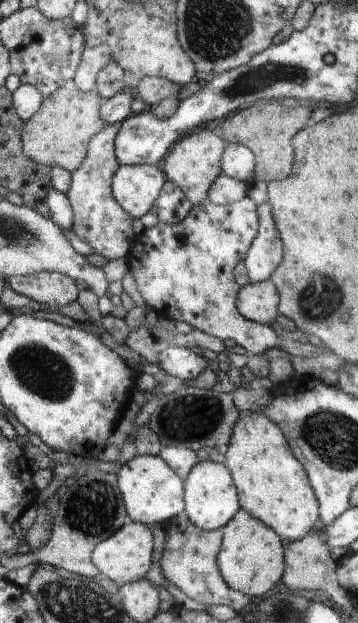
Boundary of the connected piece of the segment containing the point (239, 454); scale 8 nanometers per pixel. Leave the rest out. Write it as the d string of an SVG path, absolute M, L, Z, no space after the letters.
M263 413L242 414L225 449L225 467L239 491L244 511L262 521L286 542L306 538L318 521L318 503L311 481L292 454L282 431Z

